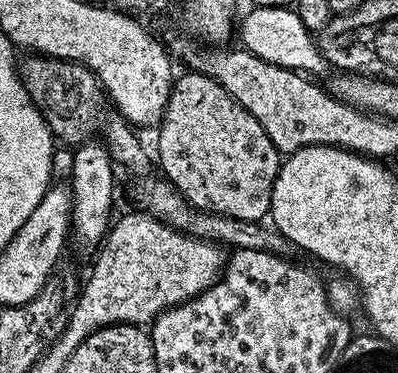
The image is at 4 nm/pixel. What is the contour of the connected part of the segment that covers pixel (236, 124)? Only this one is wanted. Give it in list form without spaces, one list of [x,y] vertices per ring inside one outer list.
[[[186,71],[183,74],[183,77],[181,74],[175,80],[171,88],[166,111],[162,114],[161,122],[156,129],[156,132],[158,132],[158,157],[156,153],[156,161],[157,164],[158,161],[162,164],[162,169],[166,172],[166,175],[164,175],[165,180],[173,185],[182,194],[183,199],[189,202],[195,210],[230,217],[232,220],[261,222],[269,214],[270,204],[272,203],[272,191],[278,178],[280,168],[278,148],[272,143],[272,139],[268,139],[264,127],[260,127],[260,123],[256,123],[256,119],[252,119],[250,112],[244,107],[240,107],[240,103],[236,103],[236,99],[232,99],[232,95],[228,95],[228,91],[224,91],[224,87],[220,87],[220,83],[216,83],[211,77],[203,73]]]

